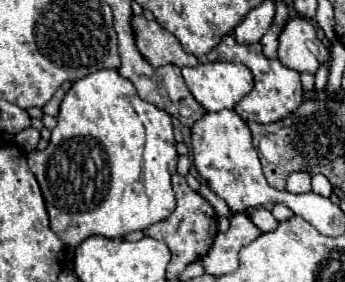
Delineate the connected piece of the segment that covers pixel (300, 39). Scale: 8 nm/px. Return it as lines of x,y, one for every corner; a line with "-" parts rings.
290,18
278,36
278,60
298,72
316,72
328,58
328,48
318,40
312,20

